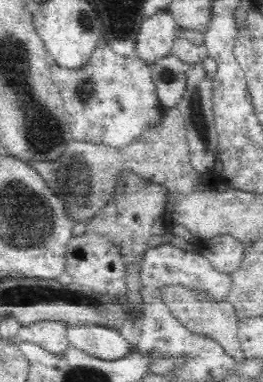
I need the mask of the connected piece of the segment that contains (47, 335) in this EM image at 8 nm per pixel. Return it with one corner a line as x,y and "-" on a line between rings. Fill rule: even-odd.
39,320
22,324
16,339
20,342
34,343
52,354
60,354
69,347
67,329
68,327
60,321

